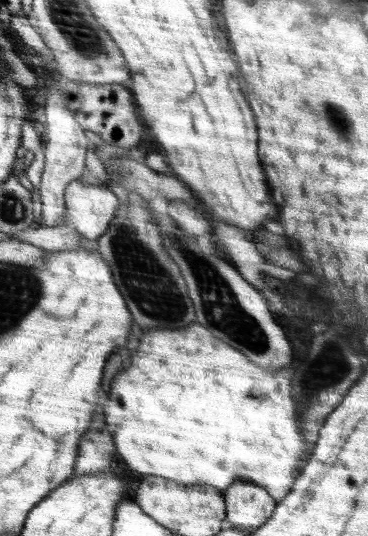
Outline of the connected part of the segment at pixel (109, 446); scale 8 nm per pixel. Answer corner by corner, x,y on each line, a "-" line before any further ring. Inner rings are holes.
104,426
100,430
90,430
82,435
81,452
77,458
76,470
73,477
98,473
102,469
110,467
114,460
116,445
110,430

